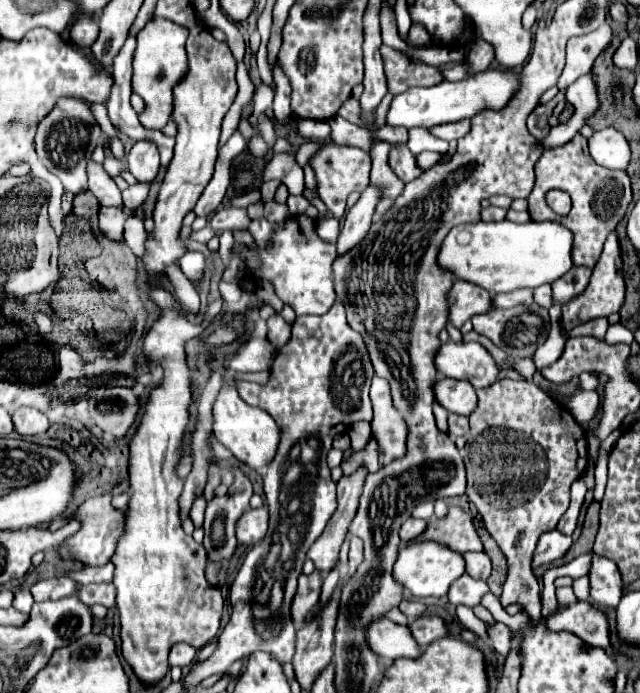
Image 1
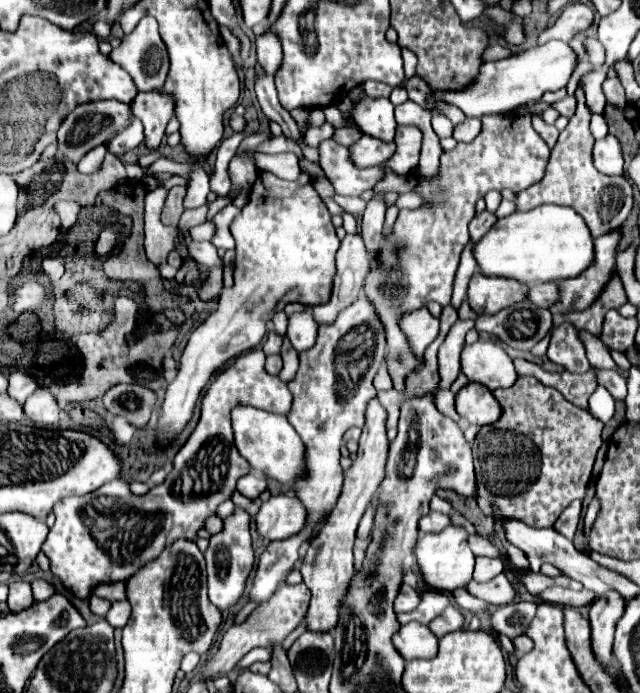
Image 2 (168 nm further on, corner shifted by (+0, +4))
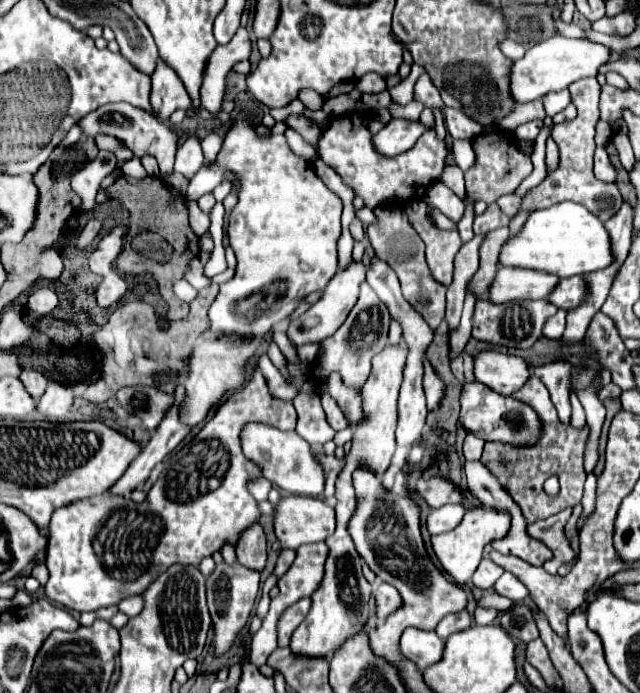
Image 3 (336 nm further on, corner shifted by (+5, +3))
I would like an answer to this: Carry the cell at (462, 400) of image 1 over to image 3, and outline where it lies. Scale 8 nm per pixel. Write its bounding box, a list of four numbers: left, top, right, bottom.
[459,381,539,445]

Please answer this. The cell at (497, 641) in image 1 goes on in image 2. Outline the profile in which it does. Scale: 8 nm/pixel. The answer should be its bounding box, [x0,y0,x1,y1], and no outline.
[514,634,534,656]

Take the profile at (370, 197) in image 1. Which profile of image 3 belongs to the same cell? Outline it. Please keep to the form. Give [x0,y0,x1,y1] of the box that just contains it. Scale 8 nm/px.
[287,259,365,347]

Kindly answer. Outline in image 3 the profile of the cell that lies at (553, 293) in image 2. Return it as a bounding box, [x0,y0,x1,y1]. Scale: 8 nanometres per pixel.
[547,277,585,309]

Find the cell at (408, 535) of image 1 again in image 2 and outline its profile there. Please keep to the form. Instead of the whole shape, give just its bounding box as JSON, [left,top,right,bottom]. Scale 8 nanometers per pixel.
[420,512,450,532]

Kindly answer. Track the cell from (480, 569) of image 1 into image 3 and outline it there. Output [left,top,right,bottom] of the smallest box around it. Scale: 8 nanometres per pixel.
[473,559,503,591]

